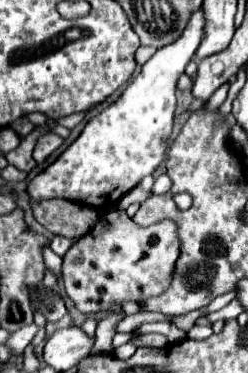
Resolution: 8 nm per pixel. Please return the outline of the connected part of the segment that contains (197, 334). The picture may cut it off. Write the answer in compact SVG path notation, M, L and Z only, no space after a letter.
M195 325L188 333L187 337L194 340L203 340L210 337L213 330L209 325Z

